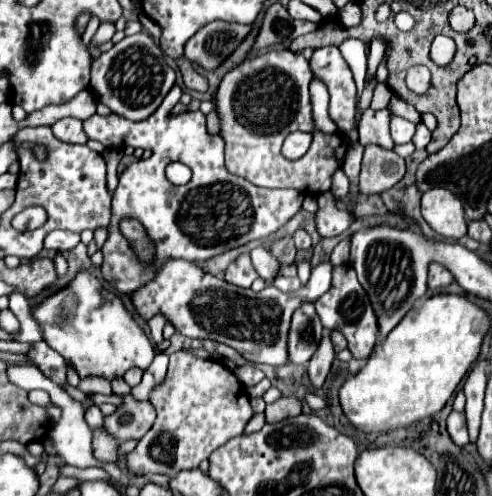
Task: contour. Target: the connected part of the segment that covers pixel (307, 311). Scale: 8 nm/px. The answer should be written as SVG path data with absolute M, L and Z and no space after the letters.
M302 301L302 305L292 315L288 331L288 361L296 365L306 365L316 353L320 339L322 325L316 317L314 305L310 301Z

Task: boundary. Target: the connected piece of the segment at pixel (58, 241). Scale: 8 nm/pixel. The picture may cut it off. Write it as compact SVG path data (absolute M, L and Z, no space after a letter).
M52 231L44 239L46 249L56 249L56 251L66 251L72 249L80 241L80 235L70 233L70 231Z

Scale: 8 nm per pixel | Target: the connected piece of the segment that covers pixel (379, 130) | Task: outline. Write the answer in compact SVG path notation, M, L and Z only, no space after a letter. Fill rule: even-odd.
M366 109L362 119L360 119L360 127L358 127L360 129L360 143L364 147L366 145L378 145L382 149L392 151L394 149L394 141L390 137L388 123L390 123L388 109L382 109L382 111Z

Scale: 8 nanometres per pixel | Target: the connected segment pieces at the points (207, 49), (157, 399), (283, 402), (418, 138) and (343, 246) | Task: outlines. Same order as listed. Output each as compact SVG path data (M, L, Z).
M212 21L188 39L184 45L184 57L192 63L200 63L206 69L214 69L236 49L248 31L250 25Z
M184 351L170 355L166 381L152 393L150 401L156 407L158 417L136 449L126 455L130 477L150 473L174 475L198 469L198 465L208 459L214 449L224 445L228 439L242 435L252 417L246 389L238 383L232 371L228 371L220 361L196 359Z
M280 397L276 403L272 405L266 405L266 423L276 423L284 417L290 417L290 415L298 415L302 411L302 401L296 399L296 397Z
M420 125L412 141L414 141L416 149L424 149L424 147L430 143L430 137L432 137L432 131L430 131L426 125Z
M344 237L332 251L332 257L330 257L330 263L332 265L344 265L348 263L348 237Z

